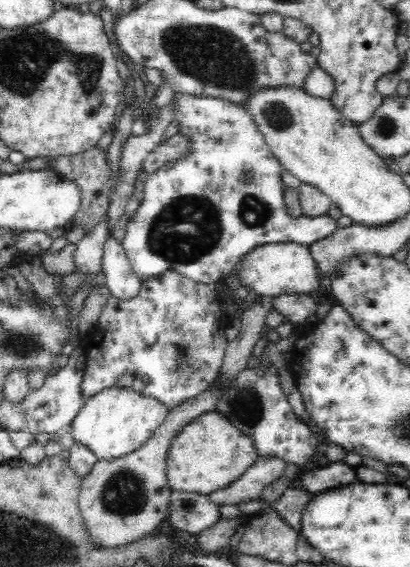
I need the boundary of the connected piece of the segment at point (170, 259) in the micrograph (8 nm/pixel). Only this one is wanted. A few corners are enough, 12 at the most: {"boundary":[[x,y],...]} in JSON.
{"boundary":[[175,93],[182,159],[142,176],[122,243],[141,280],[212,286],[292,218],[244,108]]}

